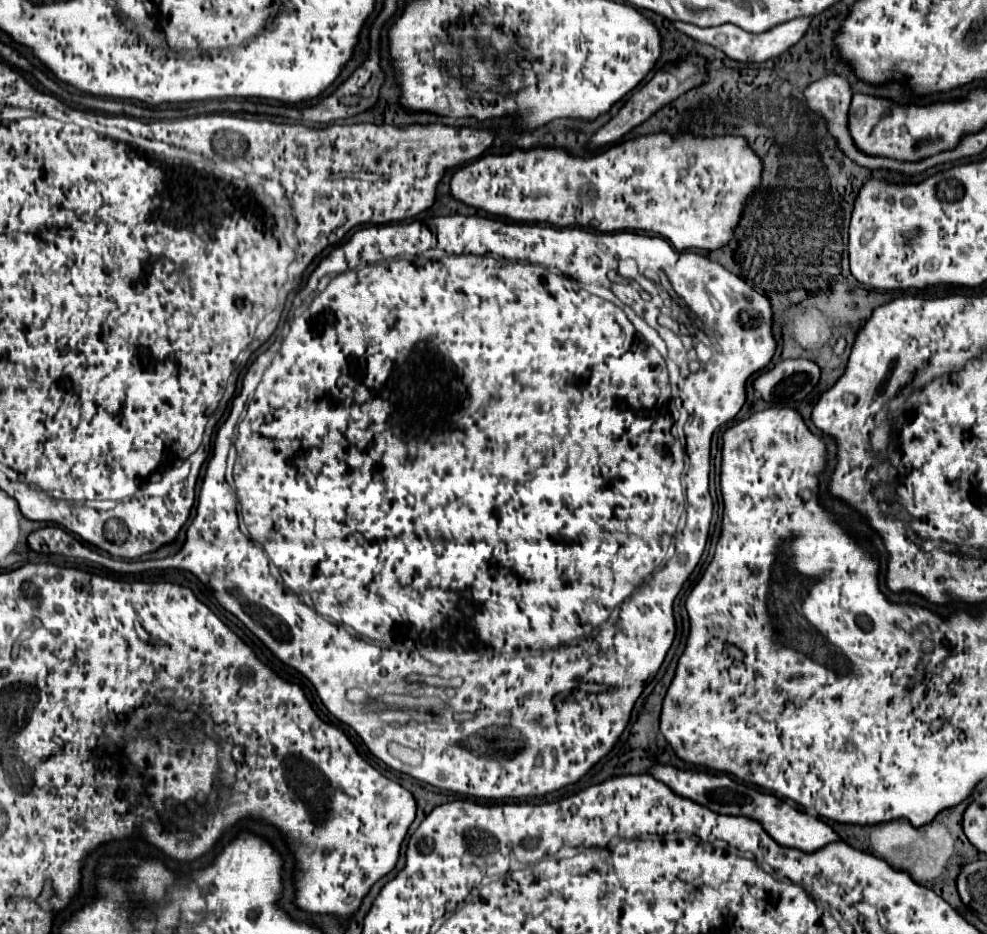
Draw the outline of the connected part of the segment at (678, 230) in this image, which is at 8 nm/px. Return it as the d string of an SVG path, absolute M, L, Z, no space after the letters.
M646 135L646 137L618 143L618 145L610 147L608 151L592 153L592 155L594 157L572 157L564 149L530 149L530 151L516 149L508 155L486 155L486 157L476 159L470 165L458 169L452 175L452 181L450 181L452 195L466 205L472 205L472 207L484 209L492 215L502 215L502 217L508 217L514 221L542 221L542 223L552 223L556 227L570 227L570 225L590 227L592 225L594 231L602 231L602 233L648 231L648 233L662 235L678 251L684 251L684 249L714 249L714 247L720 247L720 243L726 243L728 237L732 237L732 227L736 227L736 219L740 219L740 211L744 209L744 203L748 203L748 199L752 199L752 191L760 183L760 159L758 159L758 155L754 155L754 151L748 147L748 143L744 143L744 139L740 139L740 137L692 139L692 135L678 135L672 139L670 135Z

